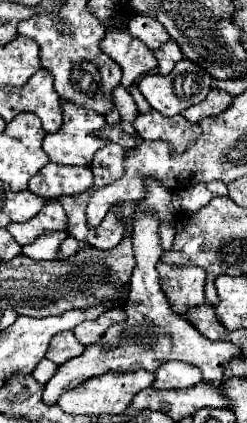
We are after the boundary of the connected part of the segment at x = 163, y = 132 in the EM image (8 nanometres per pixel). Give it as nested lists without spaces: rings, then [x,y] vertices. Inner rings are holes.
[[[150,110],[148,114],[138,114],[134,120],[134,130],[142,140],[170,142],[176,152],[182,152],[194,142],[194,138],[200,136],[198,124],[188,122],[184,116],[166,118],[156,110]]]

